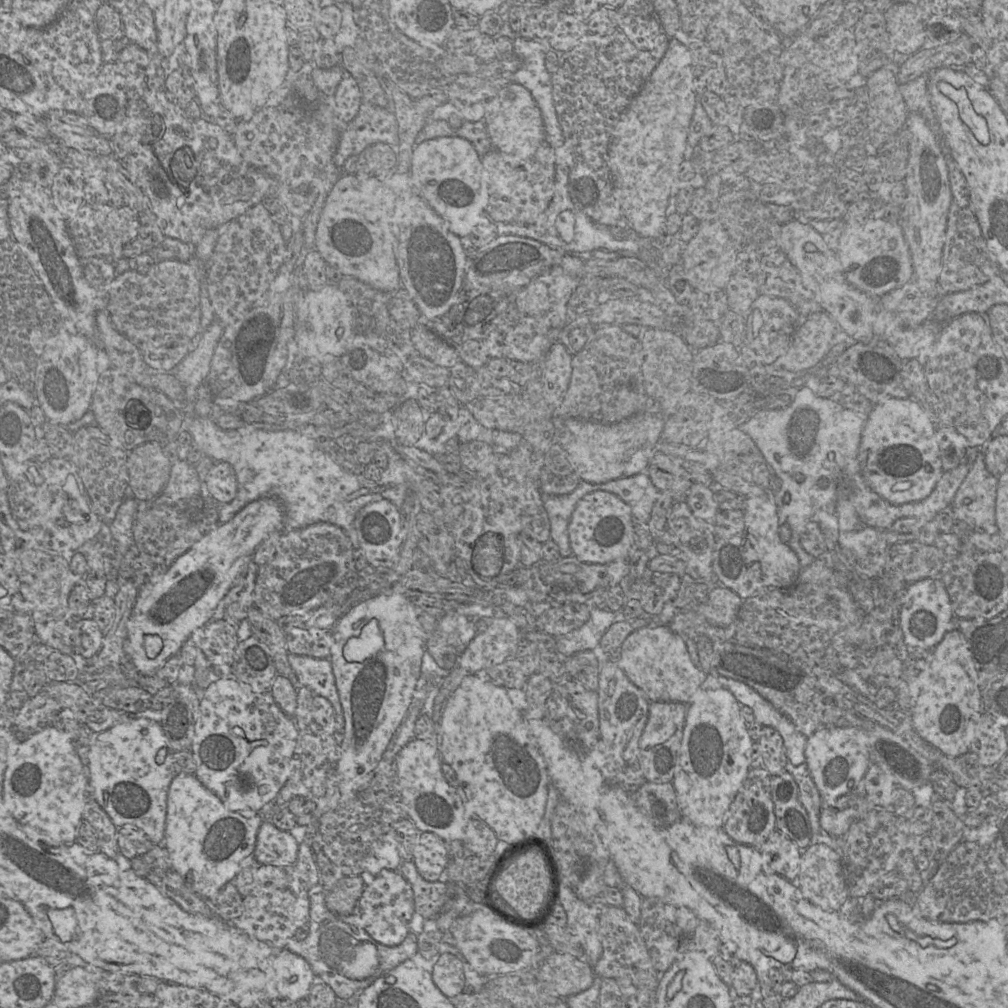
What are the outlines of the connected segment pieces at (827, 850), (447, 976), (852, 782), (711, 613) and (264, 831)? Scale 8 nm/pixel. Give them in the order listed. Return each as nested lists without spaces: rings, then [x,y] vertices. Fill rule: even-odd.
[[[824,842],[811,843],[802,850],[799,874],[795,883],[805,899],[824,910],[839,910],[849,898],[841,855],[837,848]]]
[[[442,940],[442,952],[438,955],[431,976],[434,984],[446,997],[451,999],[463,992],[463,960],[452,944]]]
[[[855,726],[821,728],[807,737],[805,763],[821,798],[837,798],[854,792],[870,766],[868,736]]]
[[[718,585],[712,587],[707,599],[694,609],[709,623],[728,627],[738,619],[743,600],[732,590]]]
[[[264,820],[258,830],[253,857],[260,864],[294,865],[298,858],[299,836],[278,829]]]

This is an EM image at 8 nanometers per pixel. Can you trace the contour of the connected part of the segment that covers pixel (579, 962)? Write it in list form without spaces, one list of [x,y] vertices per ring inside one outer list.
[[[557,951],[543,961],[537,972],[537,980],[545,989],[564,999],[587,990],[594,978],[593,967],[586,959]]]

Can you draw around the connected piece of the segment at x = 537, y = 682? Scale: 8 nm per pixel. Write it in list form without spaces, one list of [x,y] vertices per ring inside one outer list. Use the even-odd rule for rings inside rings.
[[[534,673],[526,682],[524,693],[527,700],[526,712],[523,712],[527,721],[529,719],[545,719],[546,702],[554,684],[545,675]]]

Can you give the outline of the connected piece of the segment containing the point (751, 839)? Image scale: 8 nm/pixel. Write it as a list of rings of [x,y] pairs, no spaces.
[[[764,767],[749,769],[747,776],[732,801],[723,829],[737,843],[752,846],[762,852],[761,849],[771,834],[776,830],[776,817],[774,803],[770,790],[771,775]]]

